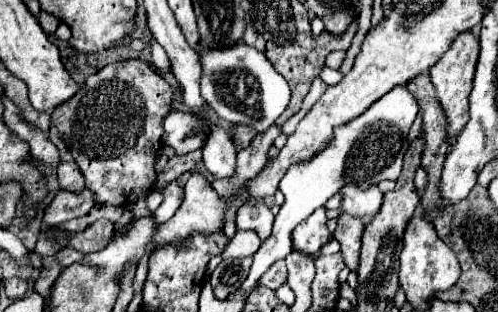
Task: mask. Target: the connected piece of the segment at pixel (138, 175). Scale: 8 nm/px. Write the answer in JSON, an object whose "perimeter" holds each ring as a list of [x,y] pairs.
{"perimeter":[[[139,59],[113,63],[97,73],[89,75],[81,89],[63,105],[59,105],[51,121],[59,129],[59,135],[63,137],[67,149],[71,151],[75,163],[79,165],[79,171],[85,177],[85,187],[95,193],[95,199],[99,205],[121,205],[129,207],[141,193],[153,187],[155,181],[155,159],[161,149],[161,137],[163,137],[163,119],[171,111],[173,101],[173,89],[169,83],[151,71],[151,67]]]}

